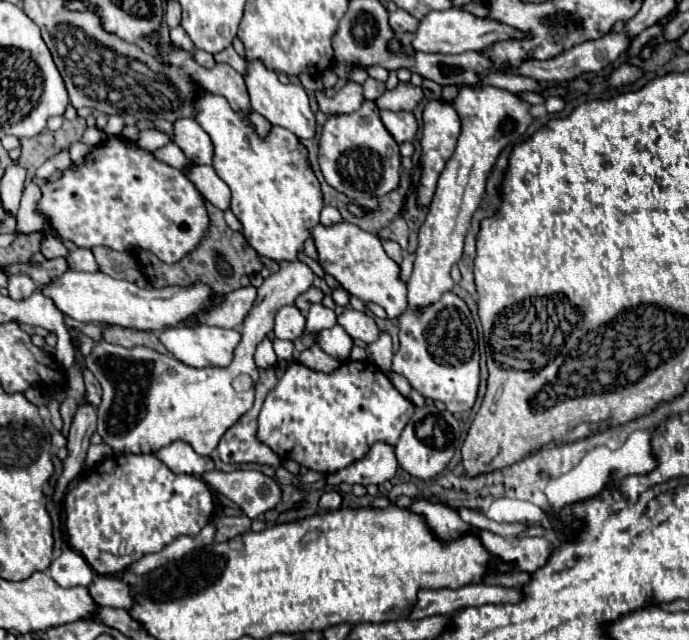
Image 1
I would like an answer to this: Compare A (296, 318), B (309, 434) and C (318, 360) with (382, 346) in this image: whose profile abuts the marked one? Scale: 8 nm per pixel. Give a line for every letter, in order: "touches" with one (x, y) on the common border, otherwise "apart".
A: apart
B: touches (375, 364)
C: apart

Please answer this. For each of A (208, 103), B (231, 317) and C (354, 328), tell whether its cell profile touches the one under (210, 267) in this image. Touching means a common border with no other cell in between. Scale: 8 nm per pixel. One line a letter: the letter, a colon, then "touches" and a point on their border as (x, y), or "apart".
A: touches (249, 245)
B: touches (232, 290)
C: apart

